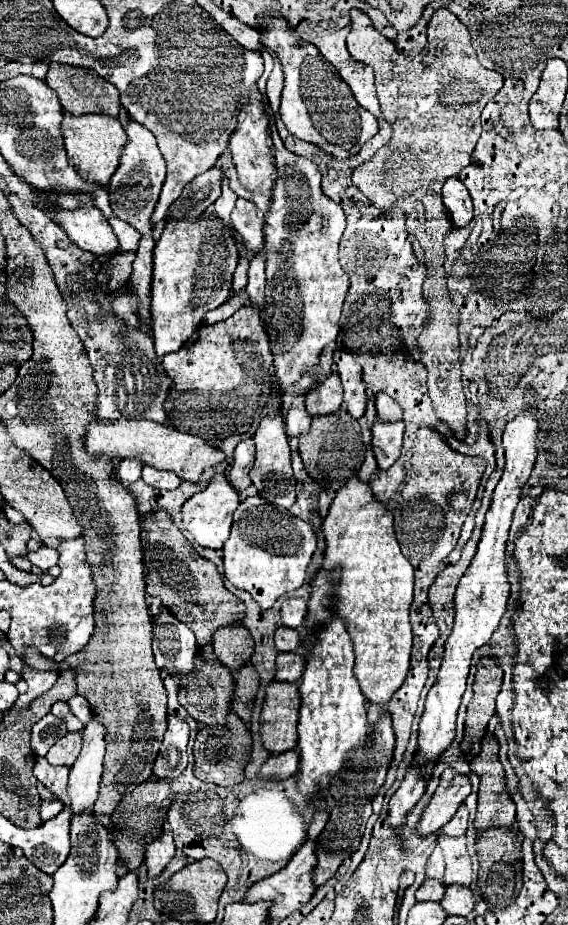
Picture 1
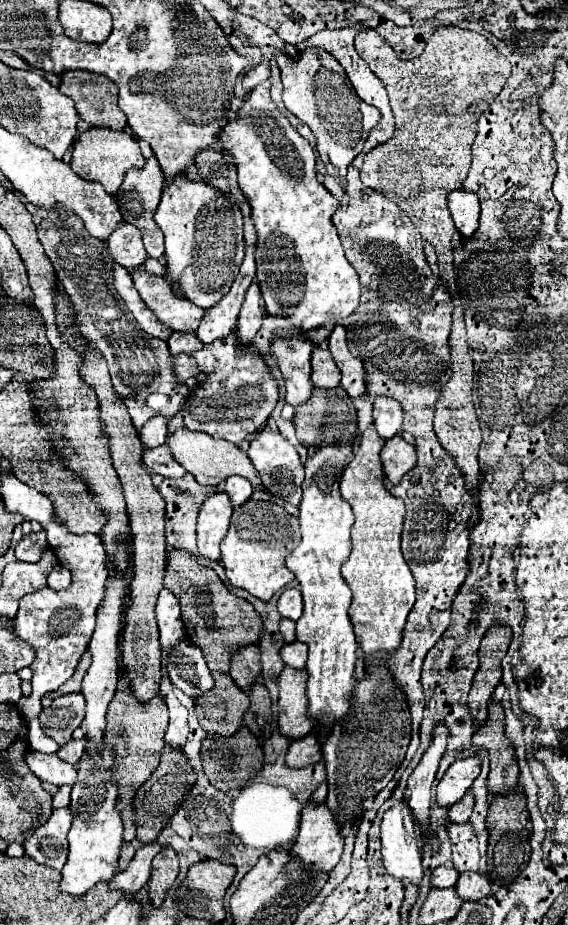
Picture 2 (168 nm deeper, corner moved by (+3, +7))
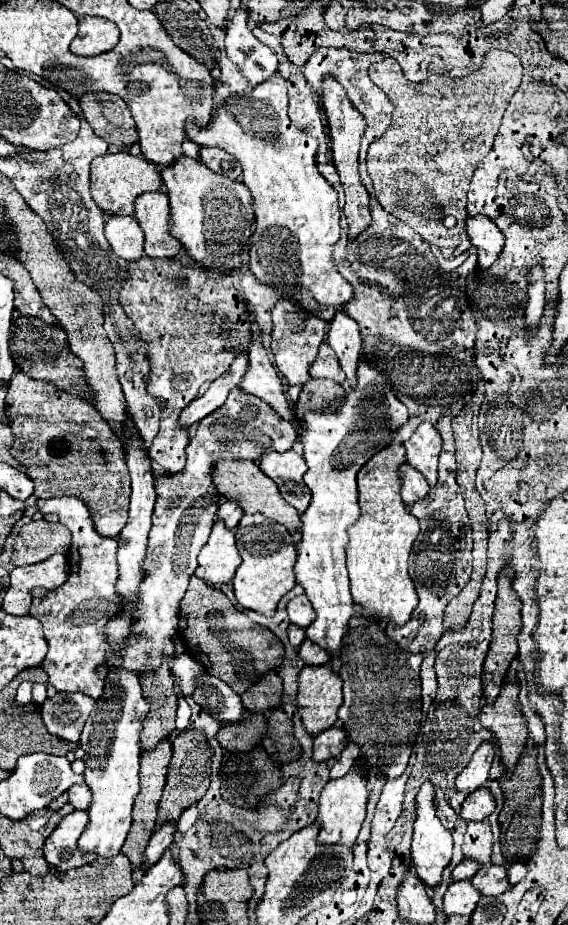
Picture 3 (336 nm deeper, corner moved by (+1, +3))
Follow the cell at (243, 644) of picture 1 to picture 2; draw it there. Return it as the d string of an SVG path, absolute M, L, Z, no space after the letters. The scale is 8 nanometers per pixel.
M250 645L250 647L242 647L238 651L238 655L234 655L234 663L230 667L230 677L234 679L234 683L248 691L254 681L260 679L262 667L260 667L260 647L258 645Z

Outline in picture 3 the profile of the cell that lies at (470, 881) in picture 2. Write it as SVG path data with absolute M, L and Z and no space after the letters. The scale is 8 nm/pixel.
M496 865L480 867L476 875L470 879L470 883L476 891L480 891L480 895L486 895L486 897L498 897L510 887L506 879L506 869Z

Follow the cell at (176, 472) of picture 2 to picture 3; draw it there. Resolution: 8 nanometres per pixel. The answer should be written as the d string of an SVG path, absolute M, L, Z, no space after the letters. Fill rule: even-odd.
M142 257L138 261L134 261L128 269L128 279L122 287L122 307L124 311L130 315L130 319L136 325L136 331L144 337L144 341L148 343L148 355L152 359L152 371L148 377L148 391L156 397L160 397L162 403L162 423L160 423L160 431L154 437L148 455L152 461L156 461L158 465L162 465L170 475L184 471L186 465L186 455L184 449L190 443L188 439L188 431L186 429L178 429L178 415L180 411L198 395L198 389L202 383L206 381L214 381L218 379L234 361L234 355L224 349L222 341L218 339L220 333L220 323L232 321L232 335L240 341L240 347L246 349L250 343L250 335L252 335L252 323L248 321L248 309L244 303L244 297L240 295L240 289L234 287L232 279L208 279L208 275L204 275L204 271L196 271L196 267L192 267L192 263L182 263L182 261L170 261L170 259L152 259L152 257ZM176 277L184 277L186 279L186 287L182 289L180 285L174 283Z

